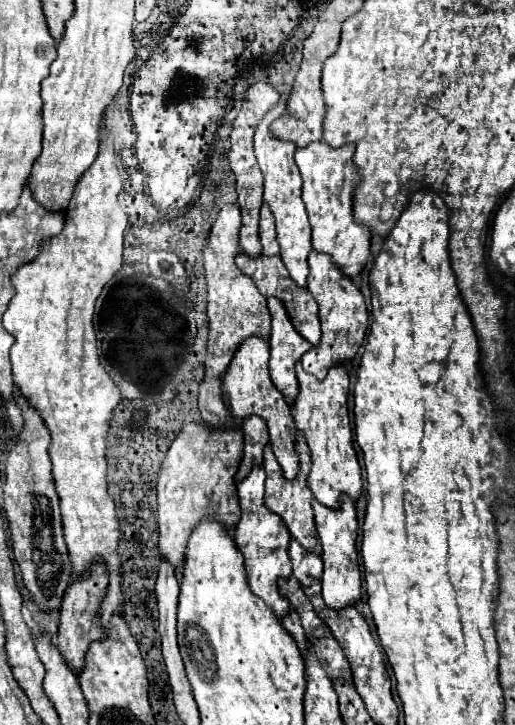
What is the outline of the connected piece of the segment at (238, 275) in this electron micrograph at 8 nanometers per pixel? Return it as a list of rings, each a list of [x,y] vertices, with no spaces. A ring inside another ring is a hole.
[[[238,205],[222,207],[218,211],[214,225],[208,231],[206,245],[202,249],[202,261],[204,261],[206,285],[208,285],[210,339],[208,339],[208,353],[206,353],[206,377],[198,393],[198,409],[202,413],[204,423],[208,423],[210,427],[236,425],[220,395],[220,383],[238,345],[252,335],[260,335],[262,339],[268,339],[270,335],[270,313],[266,307],[266,297],[260,295],[252,279],[248,279],[234,263],[236,251],[240,251],[238,229],[240,229],[240,207]]]

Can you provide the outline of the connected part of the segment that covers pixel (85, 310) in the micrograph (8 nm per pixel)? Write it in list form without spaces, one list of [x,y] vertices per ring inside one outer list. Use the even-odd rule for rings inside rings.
[[[102,127],[100,133],[102,137],[98,157],[76,183],[76,189],[66,209],[64,229],[58,235],[42,239],[40,253],[36,255],[36,259],[20,265],[12,275],[12,285],[16,293],[4,313],[4,329],[8,329],[16,339],[10,349],[14,383],[20,387],[22,397],[40,411],[52,435],[48,453],[52,459],[52,475],[56,481],[56,491],[62,507],[64,539],[70,551],[74,575],[86,575],[94,559],[102,559],[110,569],[108,593],[104,597],[104,607],[100,607],[100,617],[104,625],[108,623],[108,615],[122,613],[120,561],[116,555],[116,543],[120,533],[118,533],[118,519],[114,513],[114,501],[106,491],[106,459],[104,459],[108,425],[112,409],[120,401],[120,391],[98,361],[92,315],[94,315],[94,301],[100,295],[102,287],[122,267],[122,235],[128,225],[128,215],[122,211],[118,203],[122,179],[120,169],[116,165],[114,137],[106,131],[106,127]]]

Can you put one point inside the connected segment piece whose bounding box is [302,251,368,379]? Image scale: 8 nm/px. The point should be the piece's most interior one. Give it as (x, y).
(343, 315)

